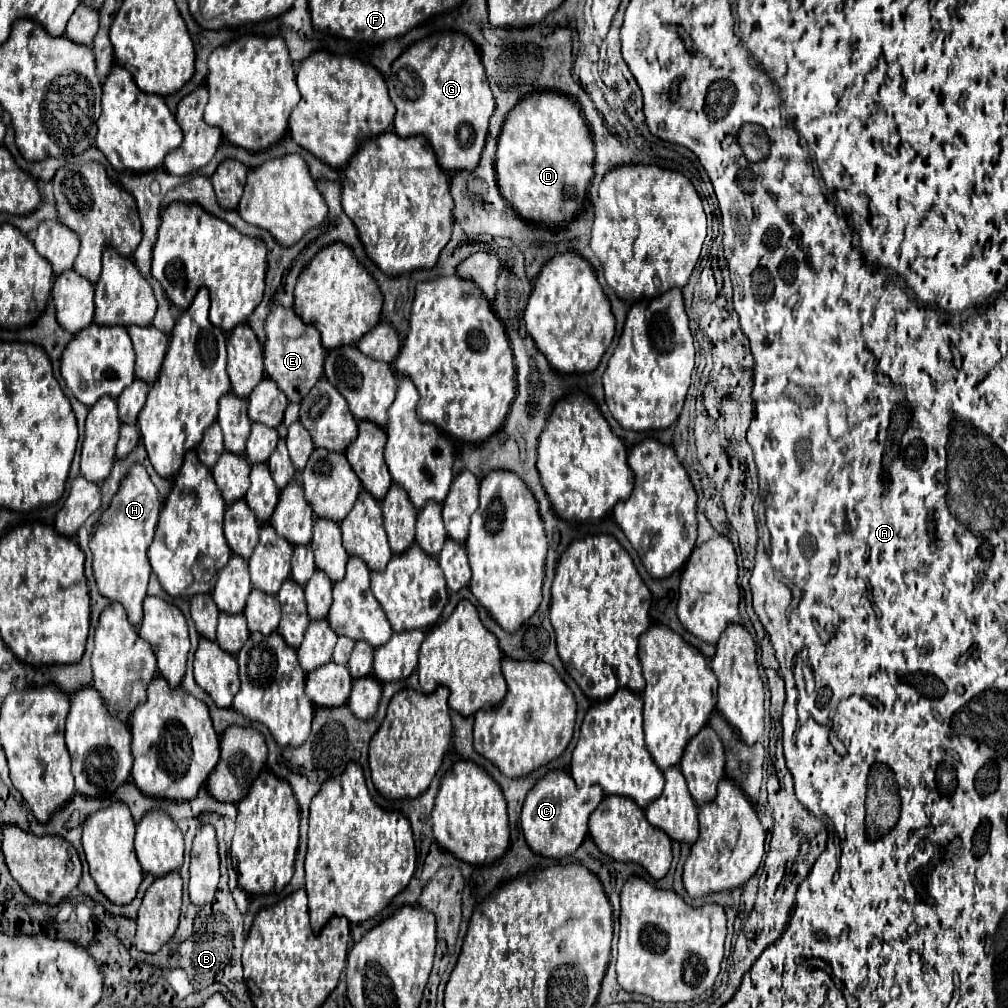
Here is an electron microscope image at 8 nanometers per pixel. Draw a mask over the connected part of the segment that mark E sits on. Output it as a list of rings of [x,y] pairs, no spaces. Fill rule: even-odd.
[[[276,307],[266,319],[266,345],[264,345],[264,369],[270,379],[286,393],[292,403],[300,403],[316,381],[324,375],[324,353],[320,333],[312,325],[304,325],[296,317],[294,309]]]

